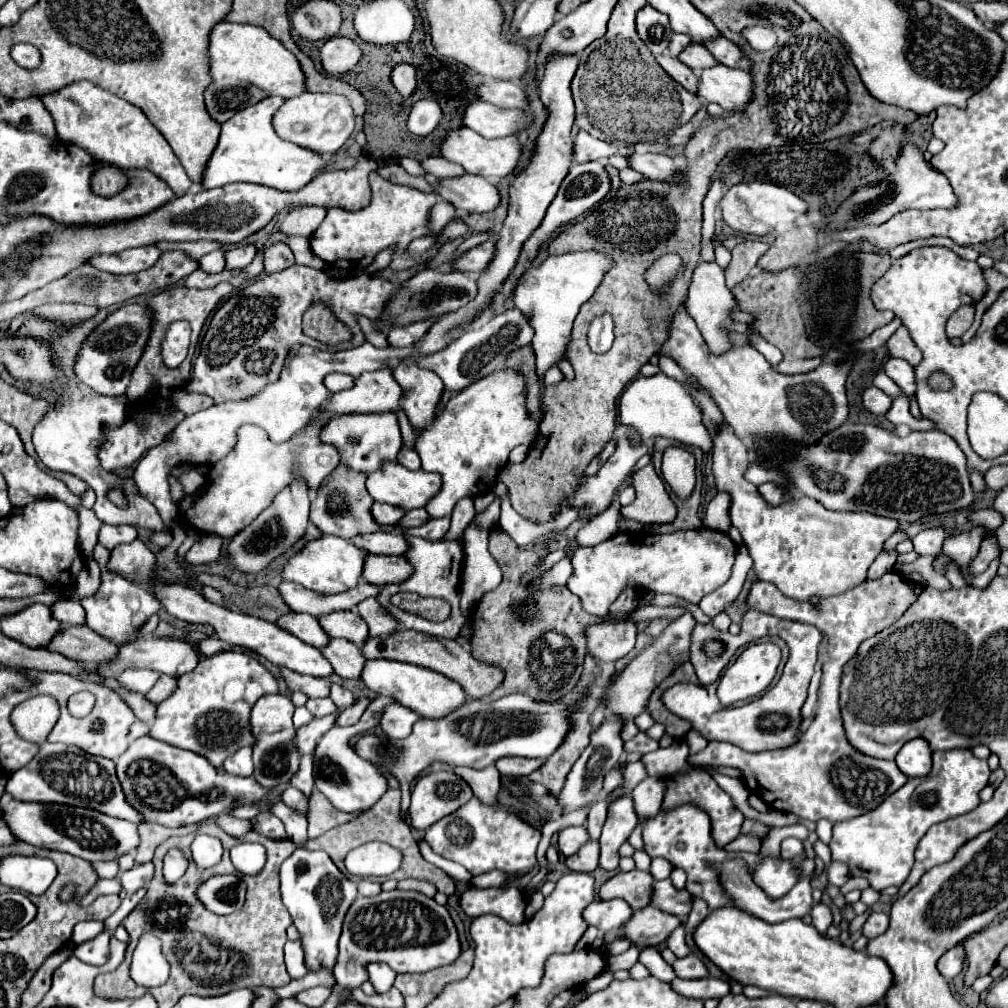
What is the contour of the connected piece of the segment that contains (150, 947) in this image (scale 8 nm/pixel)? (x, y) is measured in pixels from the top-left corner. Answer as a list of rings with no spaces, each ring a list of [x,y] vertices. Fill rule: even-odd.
[[[145,933],[133,951],[133,963],[129,969],[131,979],[143,987],[155,987],[165,983],[169,971],[171,967],[163,955],[161,941],[155,935]]]

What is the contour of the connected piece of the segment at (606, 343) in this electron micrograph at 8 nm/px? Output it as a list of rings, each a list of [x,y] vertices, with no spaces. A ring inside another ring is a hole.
[[[609,315],[597,317],[589,327],[589,347],[595,353],[605,353],[613,343],[613,321]]]

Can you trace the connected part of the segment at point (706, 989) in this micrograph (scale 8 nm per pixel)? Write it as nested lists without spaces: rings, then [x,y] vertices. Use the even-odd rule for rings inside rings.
[[[703,977],[703,979],[673,979],[671,985],[679,991],[683,997],[697,997],[701,1001],[717,997],[721,999],[723,995],[729,993],[729,983],[723,979],[713,979],[713,977]]]

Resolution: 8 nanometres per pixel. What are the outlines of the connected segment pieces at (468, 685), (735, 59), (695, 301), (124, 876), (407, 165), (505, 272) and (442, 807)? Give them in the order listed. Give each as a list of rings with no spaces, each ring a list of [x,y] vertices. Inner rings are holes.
[[[399,629],[399,631],[395,631],[395,635],[387,635],[387,637],[369,637],[363,643],[361,651],[367,659],[395,659],[395,661],[407,661],[407,663],[417,661],[415,665],[433,669],[433,671],[443,673],[445,677],[457,681],[471,699],[487,697],[503,679],[501,669],[475,661],[471,657],[471,653],[465,647],[461,647],[457,641],[439,639],[433,635],[423,635],[423,633],[411,631],[411,629]]]
[[[715,37],[707,43],[703,43],[707,47],[707,51],[711,51],[711,55],[721,63],[721,65],[727,65],[727,67],[739,67],[739,69],[747,69],[751,67],[751,63],[741,55],[739,47],[735,43],[731,43],[729,39],[725,37]]]
[[[699,261],[699,263],[697,263],[697,267],[695,267],[695,271],[693,271],[691,285],[689,285],[689,293],[687,293],[687,303],[685,303],[685,307],[687,307],[687,313],[695,319],[695,323],[697,323],[697,327],[699,327],[703,339],[707,341],[709,349],[711,349],[715,355],[725,353],[725,351],[731,347],[731,345],[729,345],[729,339],[727,339],[727,331],[739,331],[739,333],[743,333],[743,335],[749,337],[751,345],[755,345],[757,351],[759,351],[773,367],[779,364],[783,359],[781,351],[777,347],[769,344],[765,339],[753,335],[753,333],[749,331],[747,323],[733,323],[733,321],[731,321],[729,313],[735,309],[735,299],[733,299],[733,293],[725,287],[723,269],[721,269],[715,261]]]
[[[143,863],[143,865],[135,865],[129,871],[119,873],[119,883],[127,893],[135,893],[139,887],[147,885],[153,877],[153,863]]]
[[[404,157],[398,159],[398,161],[402,165],[402,167],[412,175],[424,176],[426,174],[426,172],[421,167],[420,162],[415,159]]]
[[[557,55],[557,57],[551,57],[547,61],[545,73],[543,73],[543,79],[541,79],[541,85],[539,85],[539,97],[541,97],[543,105],[547,107],[549,115],[547,115],[547,121],[543,125],[543,131],[537,137],[533,157],[511,181],[509,213],[507,213],[507,219],[505,219],[505,223],[499,231],[497,243],[495,243],[495,257],[491,259],[491,263],[483,269],[483,273],[477,279],[479,295],[473,303],[463,307],[461,311],[445,315],[437,323],[433,323],[433,327],[429,327],[425,339],[415,345],[419,355],[433,355],[433,353],[445,349],[445,343],[459,339],[461,333],[467,331],[465,327],[459,327],[459,323],[463,323],[463,319],[471,319],[471,327],[481,319],[481,311],[489,309],[493,299],[501,293],[507,277],[511,277],[511,273],[517,265],[523,243],[539,227],[539,223],[543,221],[543,215],[547,213],[547,207],[555,199],[557,189],[559,189],[561,181],[565,179],[565,175],[571,167],[571,155],[573,155],[571,127],[573,127],[573,121],[575,121],[575,107],[573,107],[573,97],[571,97],[571,79],[577,71],[577,65],[579,65],[579,57],[575,57],[575,55]],[[451,323],[455,323],[455,325],[451,325]]]
[[[431,771],[419,777],[411,791],[411,827],[429,829],[439,819],[463,807],[471,797],[469,783],[453,771]]]

